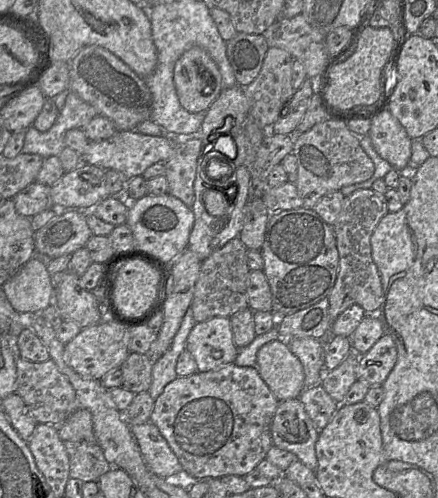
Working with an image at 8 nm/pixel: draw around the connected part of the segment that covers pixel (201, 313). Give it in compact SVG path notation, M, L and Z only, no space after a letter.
M236 237L202 261L191 303L196 322L204 322L213 317L230 318L249 307L247 288L250 268L247 262L247 250L239 237Z

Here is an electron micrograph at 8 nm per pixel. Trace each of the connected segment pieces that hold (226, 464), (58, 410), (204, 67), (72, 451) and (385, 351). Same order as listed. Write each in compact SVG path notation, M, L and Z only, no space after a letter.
M229 363L219 369L196 372L190 376L180 377L168 383L162 393L155 399L153 410L150 416L150 422L153 423L160 431L161 435L166 439L171 450L177 456L183 470L183 475L178 479L185 481L198 481L203 478L221 479L227 475L235 475L244 477L252 472L258 463L266 458L269 449L273 446L271 436L271 423L278 407L279 401L273 395L267 384L261 378L258 369L249 366L237 366L235 363Z
M17 356L16 370L16 393L23 399L30 415L37 424L59 426L78 409L78 402L73 386L68 378L59 371L52 359L35 363Z
M192 47L175 63L174 85L186 111L205 112L222 91L222 77L210 55L200 47Z
M63 442L69 457L70 478L90 482L98 481L112 466L107 462L97 442Z
M384 334L367 353L358 356L357 379L370 386L381 386L395 366L397 357L393 338Z

